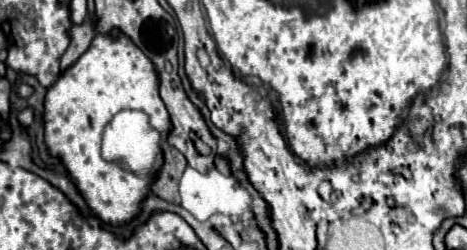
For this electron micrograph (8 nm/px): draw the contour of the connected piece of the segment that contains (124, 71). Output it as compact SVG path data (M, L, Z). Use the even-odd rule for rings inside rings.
M113 31L109 35L97 35L91 41L89 49L67 71L61 73L61 77L53 87L49 87L45 95L43 119L45 119L45 141L51 155L57 155L67 165L67 171L73 183L77 185L77 189L81 191L81 195L85 197L89 209L97 213L103 221L115 225L125 223L139 213L141 201L145 199L145 193L149 193L149 185L151 185L151 179L129 173L119 161L107 161L101 155L101 133L105 125L109 125L109 121L121 109L141 109L143 113L149 115L149 123L153 125L161 123L161 119L165 119L163 115L167 115L167 109L159 97L157 73L153 65L149 65L149 59L127 37L121 37L121 33Z

